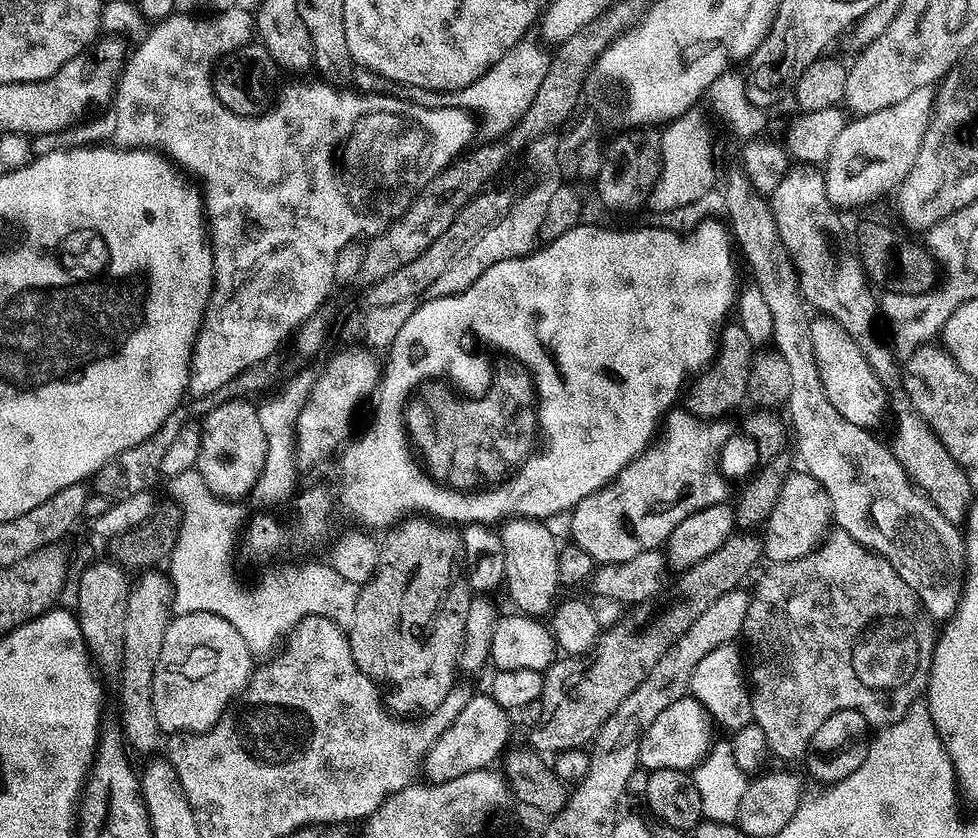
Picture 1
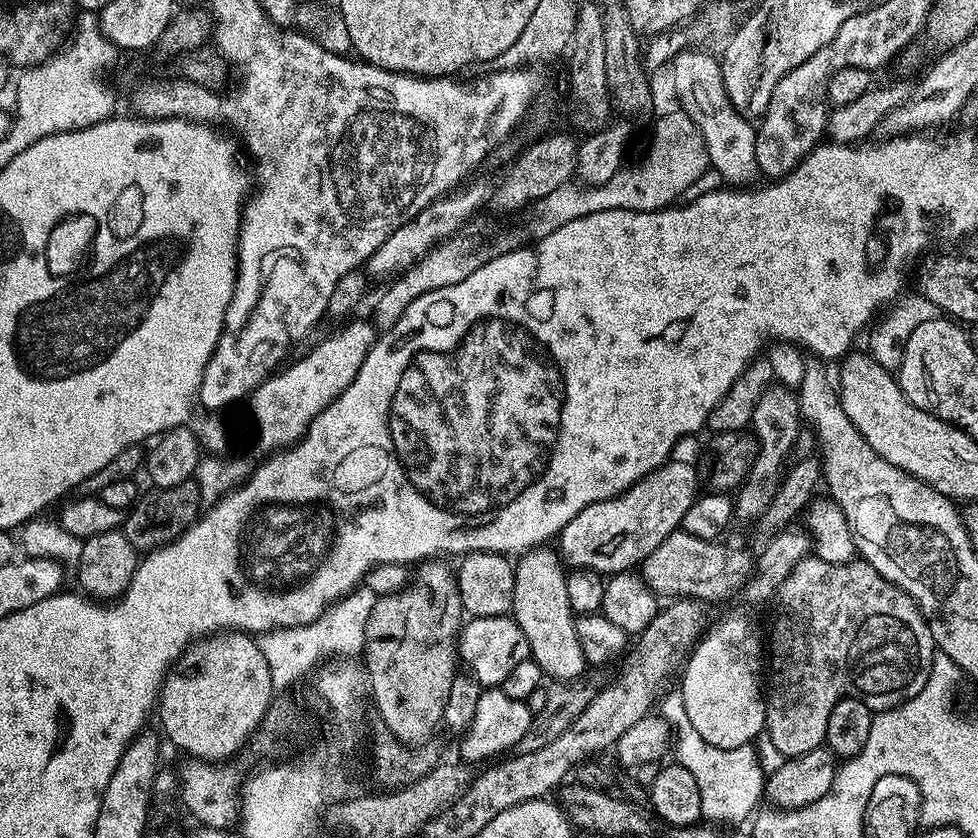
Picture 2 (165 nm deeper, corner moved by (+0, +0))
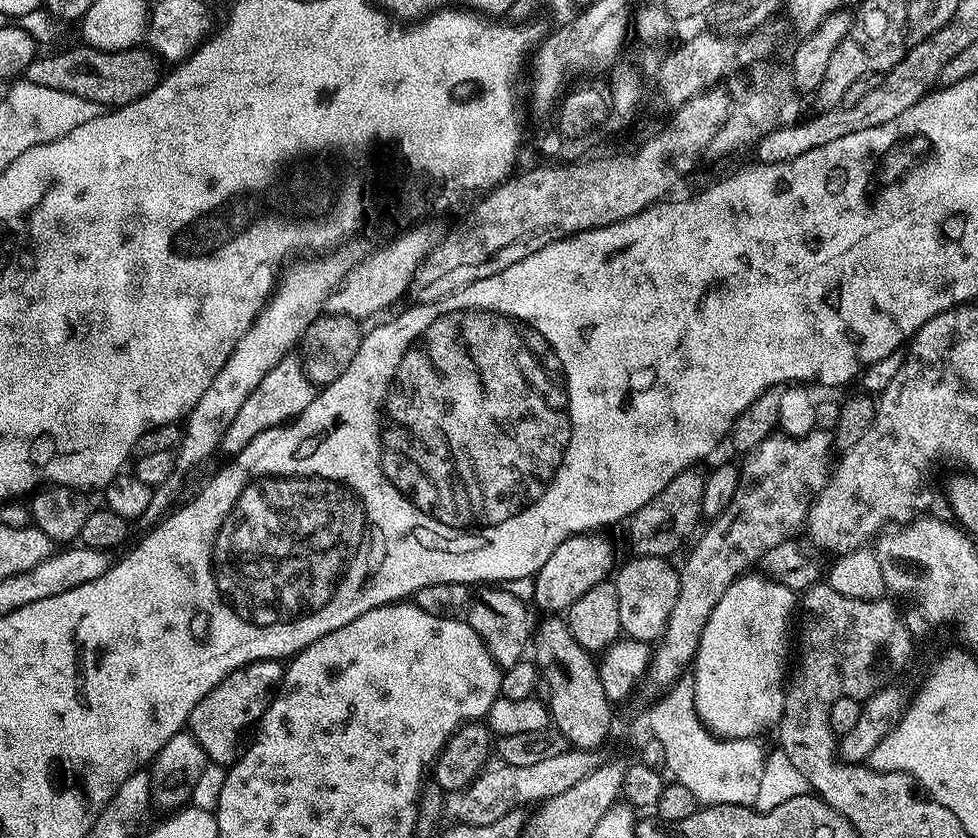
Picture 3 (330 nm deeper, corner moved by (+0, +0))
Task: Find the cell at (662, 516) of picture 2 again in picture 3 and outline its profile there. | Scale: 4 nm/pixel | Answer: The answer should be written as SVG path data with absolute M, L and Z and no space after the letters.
M577 534L567 536L561 544L546 558L540 571L534 577L536 583L536 604L540 608L552 610L554 614L563 613L586 590L605 583L613 575L614 565L617 563L616 552L604 534Z

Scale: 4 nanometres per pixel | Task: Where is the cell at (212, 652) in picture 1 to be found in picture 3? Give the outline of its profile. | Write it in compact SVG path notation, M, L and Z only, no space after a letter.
M254 660L242 668L229 672L227 678L218 682L204 698L194 706L186 728L192 737L206 750L213 765L231 766L242 755L240 739L248 727L259 725L260 719L272 705L281 680L284 679L285 665L280 660Z

